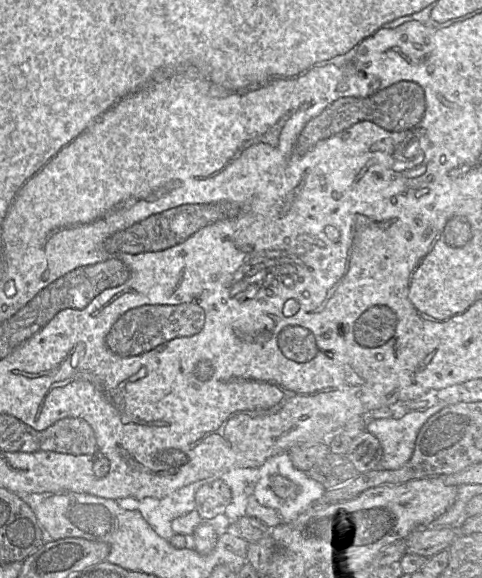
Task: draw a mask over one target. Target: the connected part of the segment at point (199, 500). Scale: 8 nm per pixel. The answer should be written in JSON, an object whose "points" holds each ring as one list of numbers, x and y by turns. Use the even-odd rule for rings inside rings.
{"points":[[220,478,205,479,195,495,196,511,203,521,209,521,223,514,231,503,230,487]]}

